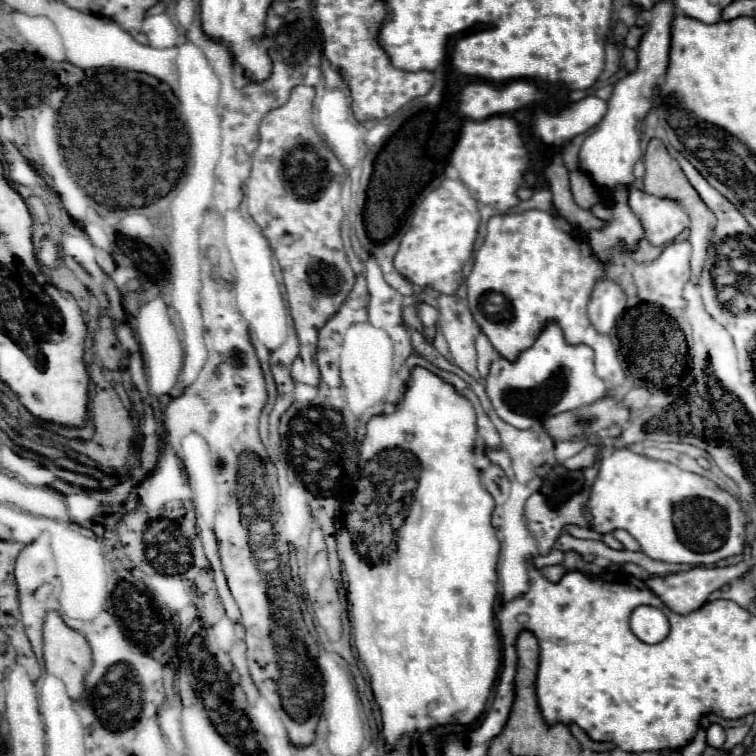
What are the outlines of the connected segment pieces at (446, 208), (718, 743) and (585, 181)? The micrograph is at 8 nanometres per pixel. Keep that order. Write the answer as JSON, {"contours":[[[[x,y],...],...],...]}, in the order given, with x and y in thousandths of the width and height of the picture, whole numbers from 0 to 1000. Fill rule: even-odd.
{"contours":[[[[589,235],[570,257],[565,257],[565,262],[549,278],[549,283],[544,288],[544,302],[533,312],[528,333],[522,339],[522,354],[541,373],[546,373],[549,378],[570,378],[578,386],[602,389],[602,384],[607,381],[607,376],[612,370],[612,365],[610,365],[612,349],[626,336],[626,323],[631,317],[631,310],[634,310],[634,272],[631,272],[631,265],[620,257],[620,251],[612,246],[610,238]]],[[[940,958],[940,963],[935,966],[935,984],[940,989],[956,989],[959,981],[959,966],[951,958]]],[[[769,225],[755,228],[755,254],[758,254],[761,267],[769,275],[784,275],[795,262],[795,257],[790,257],[782,235],[776,230],[771,230]]]]}

